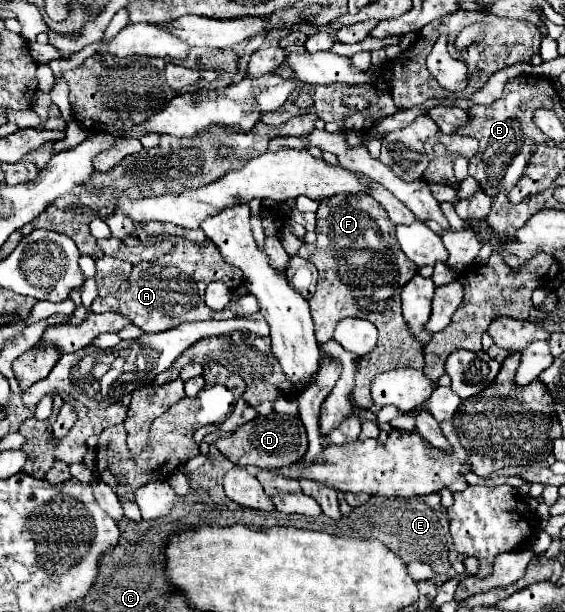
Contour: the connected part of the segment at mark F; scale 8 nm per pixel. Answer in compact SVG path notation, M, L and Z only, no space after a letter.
M366 194L334 196L322 200L316 212L316 244L304 244L300 256L318 268L316 294L310 300L312 320L316 326L316 338L324 344L334 332L340 318L366 318L378 328L376 348L360 360L356 372L354 400L372 408L370 384L372 380L394 368L422 368L422 344L414 340L406 328L400 308L400 288L418 274L418 266L412 264L398 246L396 230L380 204Z

